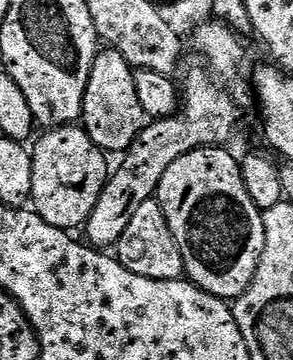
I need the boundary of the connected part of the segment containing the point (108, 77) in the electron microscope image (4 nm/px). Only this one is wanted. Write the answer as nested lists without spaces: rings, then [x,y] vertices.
[[[110,48],[100,49],[93,60],[89,84],[85,88],[81,119],[83,129],[91,137],[93,144],[97,144],[104,152],[119,156],[133,145],[148,121],[147,113],[141,108],[141,100],[137,100],[133,67],[127,63],[125,56],[121,56],[121,52]]]

